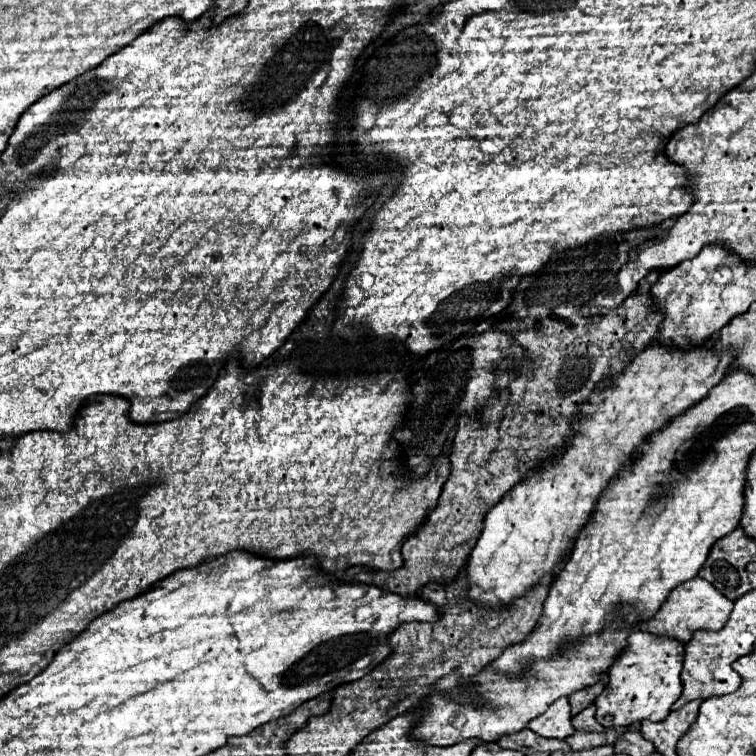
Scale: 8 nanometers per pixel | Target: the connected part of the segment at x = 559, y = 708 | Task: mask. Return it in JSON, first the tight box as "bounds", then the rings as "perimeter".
{"bounds":[527,697,575,739],"perimeter":[[[561,697],[553,701],[545,713],[531,719],[527,725],[531,731],[543,735],[543,737],[555,737],[555,739],[567,739],[575,733],[575,727],[571,723],[571,711],[567,697]]]}

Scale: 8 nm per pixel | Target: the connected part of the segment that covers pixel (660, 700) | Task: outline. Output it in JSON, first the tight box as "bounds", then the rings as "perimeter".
{"bounds":[595,631,685,727],"perimeter":[[[633,631],[627,637],[627,647],[615,657],[609,667],[609,683],[595,699],[597,721],[603,727],[621,727],[635,721],[661,721],[669,715],[671,705],[681,695],[681,667],[685,643],[671,637],[655,637],[643,631]]]}

